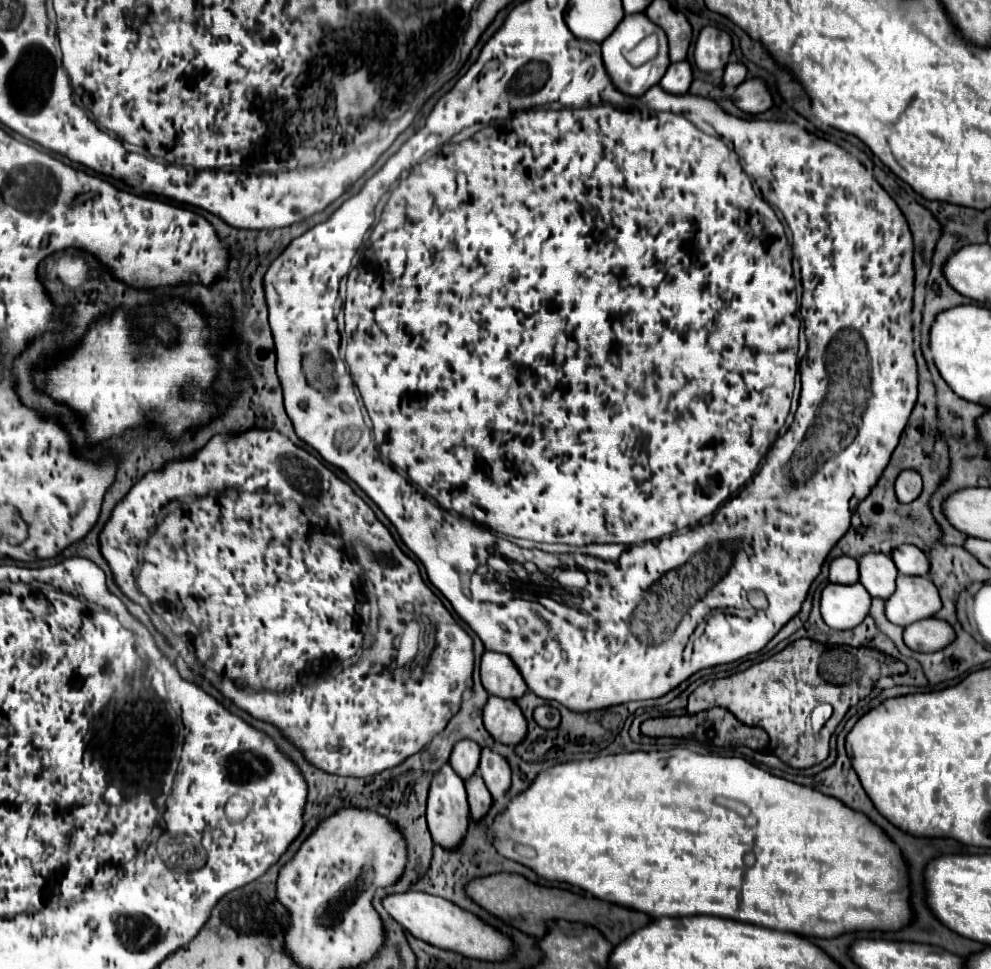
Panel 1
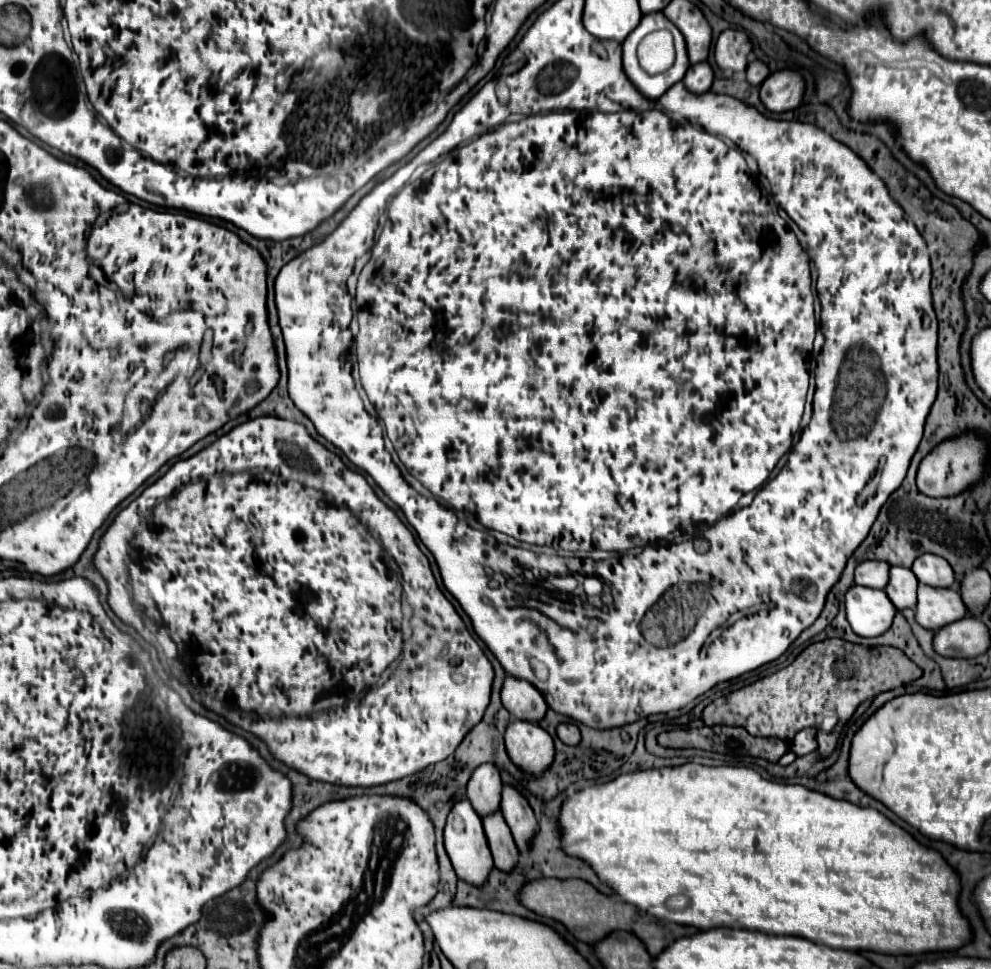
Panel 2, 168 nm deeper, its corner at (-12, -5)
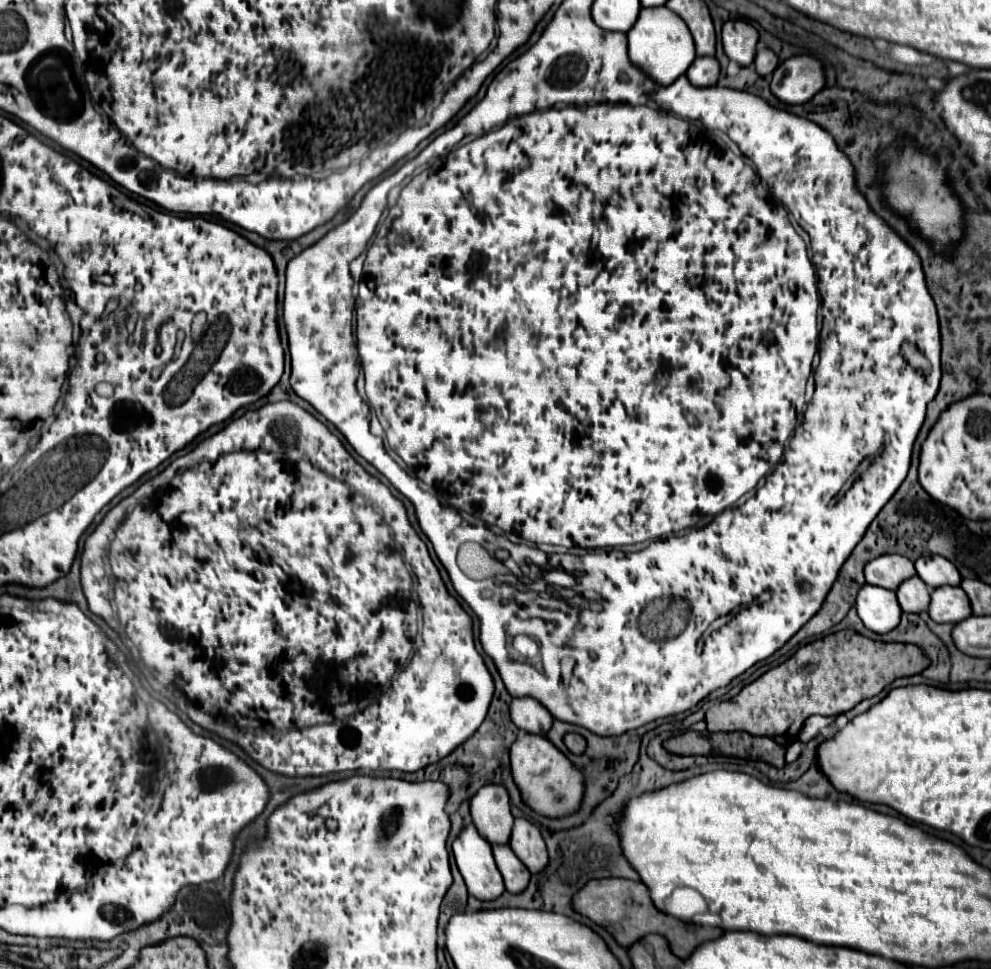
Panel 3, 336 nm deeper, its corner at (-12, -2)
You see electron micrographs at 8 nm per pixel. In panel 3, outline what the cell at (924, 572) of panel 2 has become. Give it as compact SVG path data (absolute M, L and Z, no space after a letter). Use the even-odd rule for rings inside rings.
M922 556L914 562L918 576L930 586L938 588L944 584L958 586L960 584L960 572L954 568L954 564L942 556Z

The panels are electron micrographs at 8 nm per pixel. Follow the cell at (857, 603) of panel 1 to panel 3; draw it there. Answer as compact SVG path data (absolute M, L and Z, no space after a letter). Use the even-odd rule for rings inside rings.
M864 584L860 588L856 596L856 610L862 624L876 634L894 630L902 614L896 594L886 588L872 586L872 584Z

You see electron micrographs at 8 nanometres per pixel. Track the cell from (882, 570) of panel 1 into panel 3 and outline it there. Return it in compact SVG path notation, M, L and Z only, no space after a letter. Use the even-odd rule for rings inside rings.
M912 576L912 578L906 578L898 590L896 590L896 596L898 596L898 602L900 602L900 608L904 612L924 612L930 604L930 590L928 586L918 578L918 576Z

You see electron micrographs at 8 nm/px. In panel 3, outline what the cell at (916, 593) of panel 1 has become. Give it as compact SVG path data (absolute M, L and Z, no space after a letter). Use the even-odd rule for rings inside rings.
M940 586L930 594L928 614L934 622L956 624L968 618L972 614L972 608L966 592L960 586Z

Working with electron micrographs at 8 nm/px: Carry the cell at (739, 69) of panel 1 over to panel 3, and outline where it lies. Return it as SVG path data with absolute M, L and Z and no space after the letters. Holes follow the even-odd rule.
M764 48L764 50L760 50L760 52L756 54L754 66L756 66L756 72L758 72L760 76L768 76L768 74L772 74L772 72L776 70L778 58L776 58L776 54L774 54L772 50Z

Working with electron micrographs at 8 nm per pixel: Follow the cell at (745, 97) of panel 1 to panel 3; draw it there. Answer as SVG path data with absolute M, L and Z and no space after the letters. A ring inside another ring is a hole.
M792 56L772 74L770 92L784 104L804 104L824 88L822 64L812 56Z

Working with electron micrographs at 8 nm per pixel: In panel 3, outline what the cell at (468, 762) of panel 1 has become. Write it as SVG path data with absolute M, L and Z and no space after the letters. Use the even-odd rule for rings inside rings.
M502 784L482 786L470 800L472 822L490 844L504 844L510 838L512 814L510 798Z

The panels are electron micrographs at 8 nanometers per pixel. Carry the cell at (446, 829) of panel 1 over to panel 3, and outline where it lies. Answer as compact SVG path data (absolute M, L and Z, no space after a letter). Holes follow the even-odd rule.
M474 824L460 830L458 838L452 842L452 852L468 892L474 898L494 900L504 892L502 874L494 864L490 842L480 836Z

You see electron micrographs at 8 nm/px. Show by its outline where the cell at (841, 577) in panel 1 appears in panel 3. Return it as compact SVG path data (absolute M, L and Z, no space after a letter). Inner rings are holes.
M884 554L874 560L870 560L864 568L864 576L868 584L896 590L898 584L910 576L914 576L914 564L898 554Z

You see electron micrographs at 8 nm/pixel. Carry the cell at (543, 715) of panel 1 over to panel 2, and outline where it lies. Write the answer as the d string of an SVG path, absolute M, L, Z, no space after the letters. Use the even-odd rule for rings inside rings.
M562 723L558 725L558 737L566 743L566 745L578 745L580 743L580 731L574 723Z

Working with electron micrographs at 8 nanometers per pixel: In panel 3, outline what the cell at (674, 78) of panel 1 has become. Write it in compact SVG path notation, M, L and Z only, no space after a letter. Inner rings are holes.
M696 58L686 70L686 76L694 86L714 86L720 76L720 64L716 58Z

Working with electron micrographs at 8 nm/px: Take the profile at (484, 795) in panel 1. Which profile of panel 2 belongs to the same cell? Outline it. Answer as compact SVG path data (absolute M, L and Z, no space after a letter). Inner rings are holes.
M494 813L482 819L484 821L484 831L486 831L486 839L494 857L494 865L502 871L502 873L510 873L516 863L518 863L518 847L512 839L512 833L502 817L502 813Z

